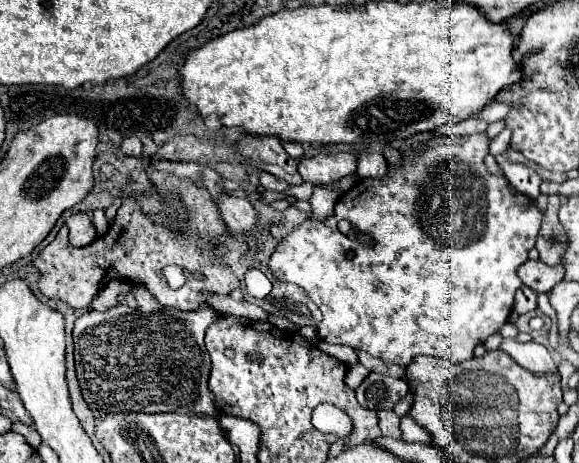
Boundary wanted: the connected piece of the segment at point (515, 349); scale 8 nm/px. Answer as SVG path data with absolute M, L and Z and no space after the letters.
M504 338L502 346L504 352L508 352L524 370L542 376L542 374L558 374L558 366L552 360L550 352L546 350L546 346L536 344L536 342L528 342L528 344L520 344L516 340L508 340Z

